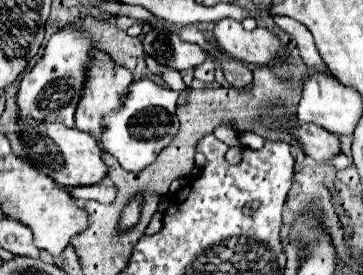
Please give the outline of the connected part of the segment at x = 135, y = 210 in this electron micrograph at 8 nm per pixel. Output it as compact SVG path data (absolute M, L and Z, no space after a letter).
M135 198L133 202L129 202L129 208L123 210L123 216L121 216L121 228L129 228L129 226L135 226L137 224L137 218L139 218L139 206L141 206L141 200Z

